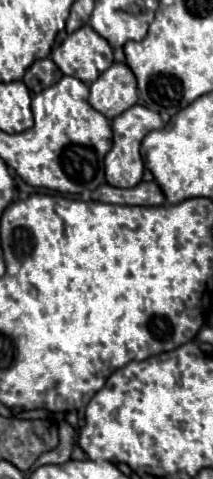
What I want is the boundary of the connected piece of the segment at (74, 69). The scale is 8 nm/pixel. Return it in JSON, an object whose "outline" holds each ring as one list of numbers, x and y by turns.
{"outline":[[88,24,72,32,50,56,56,66,86,84,92,84,108,66,112,66,112,48]]}

